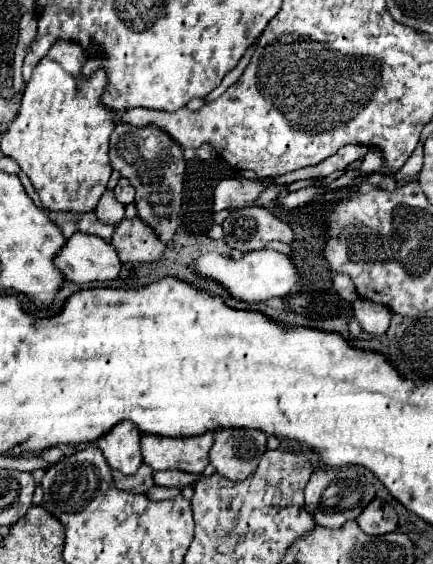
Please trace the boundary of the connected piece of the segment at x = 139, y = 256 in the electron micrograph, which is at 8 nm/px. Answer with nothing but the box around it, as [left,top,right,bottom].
[110,218,166,262]

